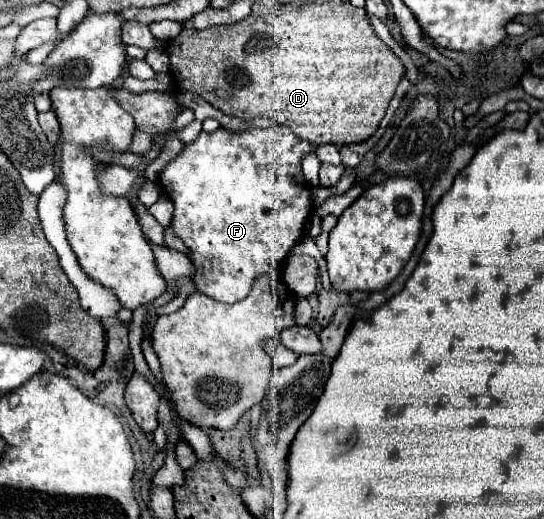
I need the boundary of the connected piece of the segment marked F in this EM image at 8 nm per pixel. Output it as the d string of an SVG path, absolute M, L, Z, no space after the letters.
M275 125L271 129L249 129L247 133L227 133L225 129L217 129L215 133L201 133L193 143L185 145L183 151L171 163L165 165L165 169L159 175L159 183L161 183L161 187L165 189L165 193L171 197L171 201L175 205L175 213L173 213L173 221L171 221L169 229L189 249L189 259L193 261L193 265L197 269L197 273L193 277L193 283L195 283L197 291L201 291L201 293L205 293L205 295L209 295L213 299L219 299L223 303L237 303L237 301L247 297L247 293L251 291L251 285L253 285L253 281L257 277L275 271L279 267L279 263L285 261L289 249L303 237L305 219L313 211L313 205L311 205L311 199L309 199L311 197L311 187L307 185L307 181L305 181L305 177L301 173L301 157L307 155L307 153L313 153L311 143L295 137L295 133L291 133L283 125Z

